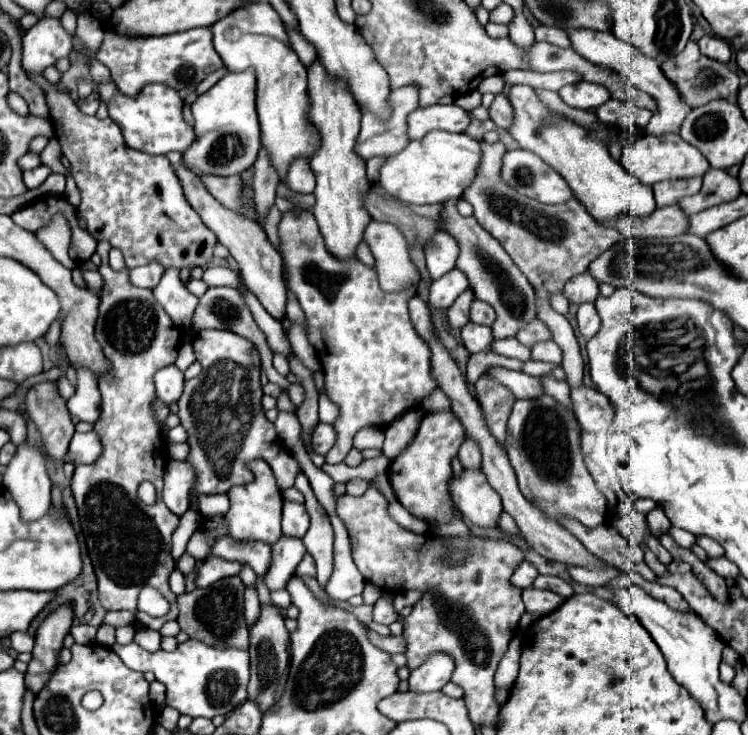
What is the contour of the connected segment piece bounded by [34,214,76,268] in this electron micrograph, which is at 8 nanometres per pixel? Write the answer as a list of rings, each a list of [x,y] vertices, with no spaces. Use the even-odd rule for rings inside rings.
[[[54,214],[46,226],[34,232],[36,238],[46,246],[46,250],[66,268],[74,268],[76,262],[70,260],[68,248],[72,240],[72,232],[68,226],[68,220],[62,214]]]

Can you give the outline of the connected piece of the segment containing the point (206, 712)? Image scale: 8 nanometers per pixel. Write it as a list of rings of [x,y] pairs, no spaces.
[[[186,640],[176,646],[176,650],[166,652],[148,652],[140,644],[114,644],[112,650],[120,656],[120,660],[138,672],[154,672],[156,680],[166,684],[166,704],[176,708],[180,714],[188,714],[192,718],[204,716],[214,718],[218,714],[228,714],[242,702],[246,702],[246,684],[248,684],[248,650],[240,648],[218,648],[204,644],[200,640]]]

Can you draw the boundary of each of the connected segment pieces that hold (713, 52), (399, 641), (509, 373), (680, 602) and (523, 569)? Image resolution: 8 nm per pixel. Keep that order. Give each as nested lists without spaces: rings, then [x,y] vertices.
[[[706,34],[700,38],[698,42],[700,46],[700,52],[712,60],[718,60],[722,64],[728,64],[730,62],[730,56],[732,56],[732,50],[728,46],[728,42],[724,42],[722,38],[716,38],[712,34]]]
[[[367,629],[367,636],[372,644],[377,646],[378,648],[390,653],[390,654],[404,654],[406,650],[406,642],[402,635],[400,636],[391,636],[391,637],[383,637],[373,630]]]
[[[494,366],[488,370],[500,384],[504,384],[506,388],[510,388],[514,392],[516,398],[540,398],[544,396],[544,388],[540,384],[540,378],[536,376],[528,376],[524,372],[516,372],[516,370],[506,370],[500,366]]]
[[[630,570],[628,576],[630,576],[630,580],[632,580],[634,584],[638,584],[638,586],[640,586],[644,592],[648,592],[652,598],[666,602],[666,604],[668,604],[670,608],[674,608],[674,610],[692,612],[692,608],[688,606],[688,602],[682,598],[682,594],[680,594],[676,588],[664,586],[664,584],[660,584],[660,582],[646,582],[646,580],[640,578],[640,574],[636,574],[636,572],[632,572],[632,570]]]
[[[522,562],[522,564],[516,568],[516,572],[510,576],[510,584],[512,584],[514,588],[524,590],[524,588],[530,588],[530,586],[532,586],[532,582],[534,582],[536,576],[538,576],[538,572],[536,572],[534,564]]]

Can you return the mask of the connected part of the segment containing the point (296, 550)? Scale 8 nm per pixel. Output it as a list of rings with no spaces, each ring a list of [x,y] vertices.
[[[282,536],[276,544],[272,544],[272,560],[270,560],[268,572],[262,576],[264,584],[270,590],[282,590],[286,580],[294,574],[304,554],[306,554],[306,548],[300,538]]]

